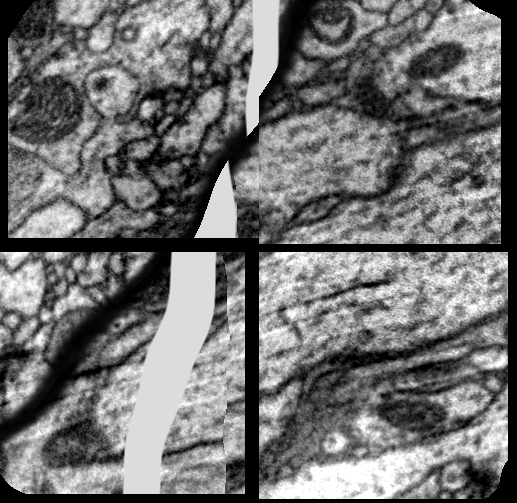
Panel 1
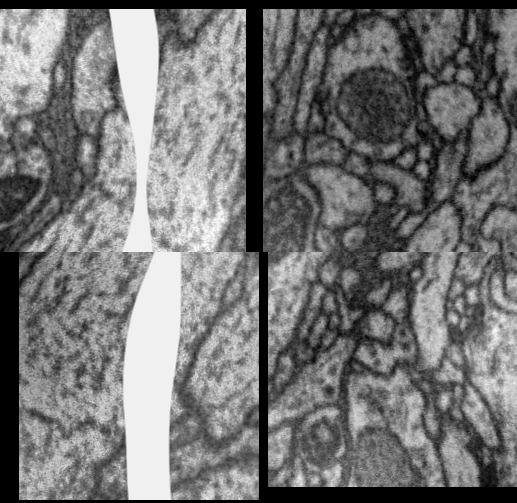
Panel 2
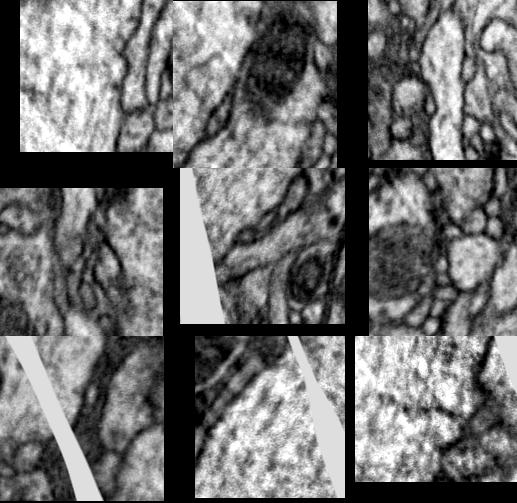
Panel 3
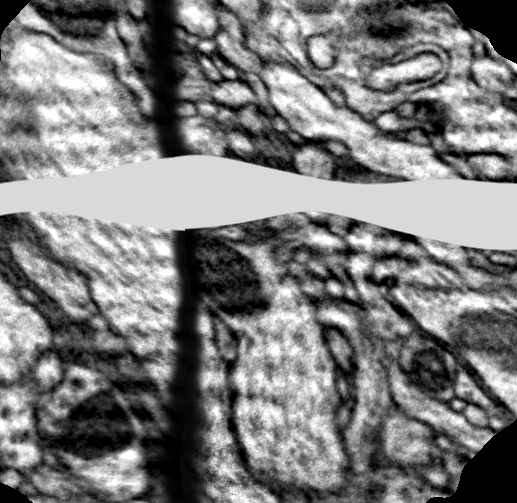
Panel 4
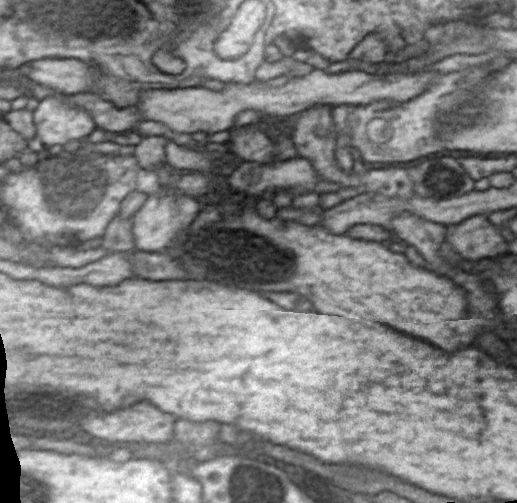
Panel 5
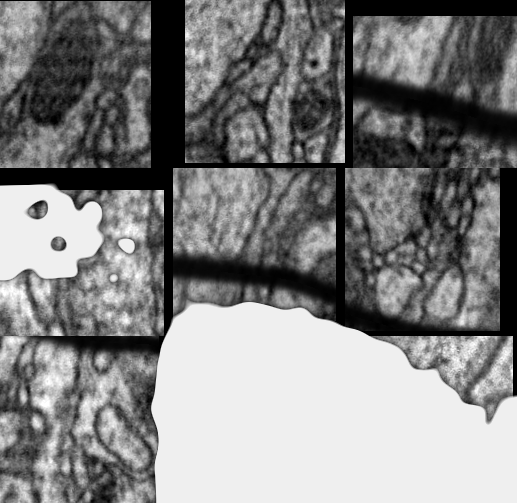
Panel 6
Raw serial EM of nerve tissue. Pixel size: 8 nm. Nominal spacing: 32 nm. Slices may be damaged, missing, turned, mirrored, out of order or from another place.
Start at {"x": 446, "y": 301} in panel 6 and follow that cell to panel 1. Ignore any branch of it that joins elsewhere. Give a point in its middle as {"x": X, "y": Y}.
{"x": 43, "y": 230}

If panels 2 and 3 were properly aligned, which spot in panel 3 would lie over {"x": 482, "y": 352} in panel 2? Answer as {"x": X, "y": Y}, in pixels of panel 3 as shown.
{"x": 125, "y": 215}

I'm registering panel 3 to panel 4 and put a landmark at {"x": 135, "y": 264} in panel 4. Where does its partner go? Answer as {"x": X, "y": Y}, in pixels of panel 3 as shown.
{"x": 48, "y": 101}

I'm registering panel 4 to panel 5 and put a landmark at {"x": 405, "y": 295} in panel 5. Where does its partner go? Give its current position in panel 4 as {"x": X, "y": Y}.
{"x": 301, "y": 436}

